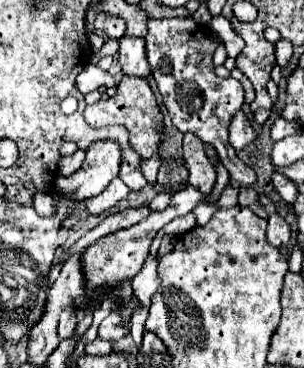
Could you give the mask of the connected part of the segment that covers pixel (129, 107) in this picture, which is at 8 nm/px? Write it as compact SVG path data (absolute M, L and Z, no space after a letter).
M122 75L122 81L118 83L118 93L110 99L102 99L94 105L86 105L84 117L92 127L102 125L124 125L130 133L130 145L132 149L142 157L148 159L156 151L158 145L158 129L162 125L162 113L156 105L156 97L148 85L148 79L138 75Z

